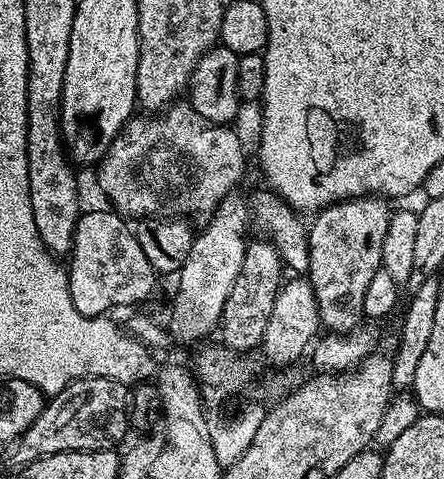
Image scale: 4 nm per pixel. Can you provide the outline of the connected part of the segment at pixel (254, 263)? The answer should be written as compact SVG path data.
M254 239L247 244L244 263L240 263L240 275L228 291L220 326L221 344L238 355L246 355L249 349L257 350L268 331L268 319L272 319L272 303L276 303L278 288L284 280L284 262L278 248L266 239Z

